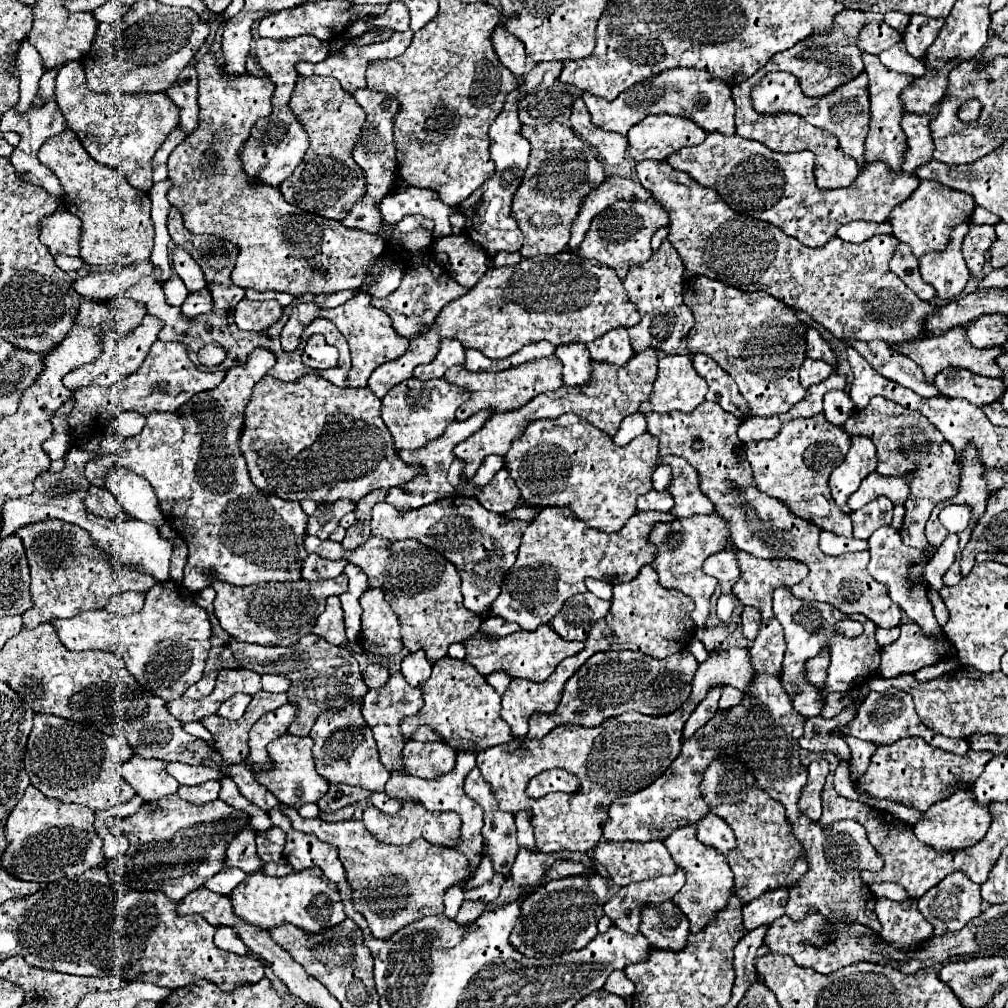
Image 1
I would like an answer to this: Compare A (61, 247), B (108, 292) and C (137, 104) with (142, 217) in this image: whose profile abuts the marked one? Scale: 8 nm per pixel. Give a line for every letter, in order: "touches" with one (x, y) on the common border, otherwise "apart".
A: touches (80, 225)
B: touches (120, 267)
C: touches (105, 164)

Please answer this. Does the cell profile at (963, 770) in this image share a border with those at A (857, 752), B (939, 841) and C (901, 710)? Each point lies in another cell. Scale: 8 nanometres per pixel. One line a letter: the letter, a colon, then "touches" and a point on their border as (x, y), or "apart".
A: touches (867, 767)
B: touches (947, 797)
C: touches (925, 742)

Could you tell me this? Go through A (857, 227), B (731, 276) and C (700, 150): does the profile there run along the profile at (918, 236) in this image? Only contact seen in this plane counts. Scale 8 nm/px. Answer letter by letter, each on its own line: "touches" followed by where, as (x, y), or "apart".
A: touches (890, 225)
B: touches (895, 237)
C: touches (904, 200)

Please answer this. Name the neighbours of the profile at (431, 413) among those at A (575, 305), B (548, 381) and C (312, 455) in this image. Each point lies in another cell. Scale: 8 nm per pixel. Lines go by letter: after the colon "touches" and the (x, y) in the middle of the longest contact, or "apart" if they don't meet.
A: touches (395, 385)
B: touches (463, 388)
C: touches (387, 427)

